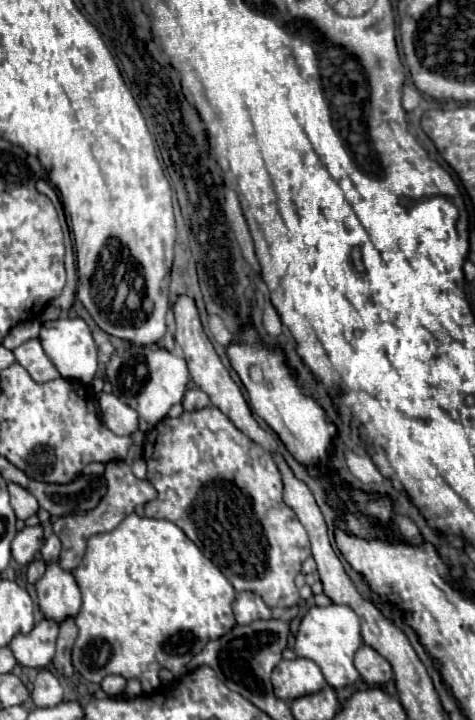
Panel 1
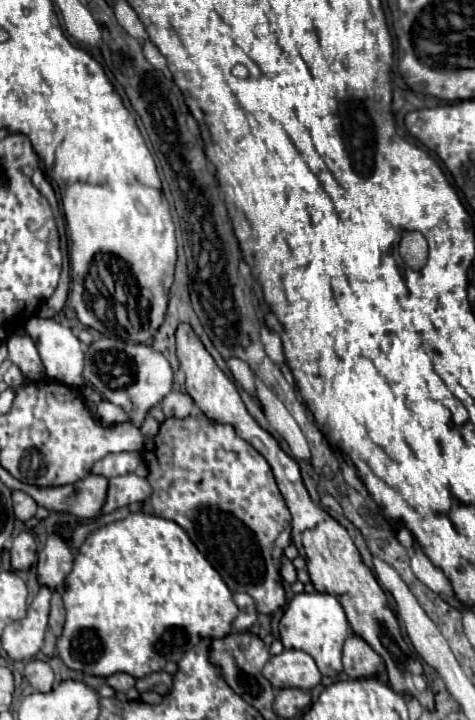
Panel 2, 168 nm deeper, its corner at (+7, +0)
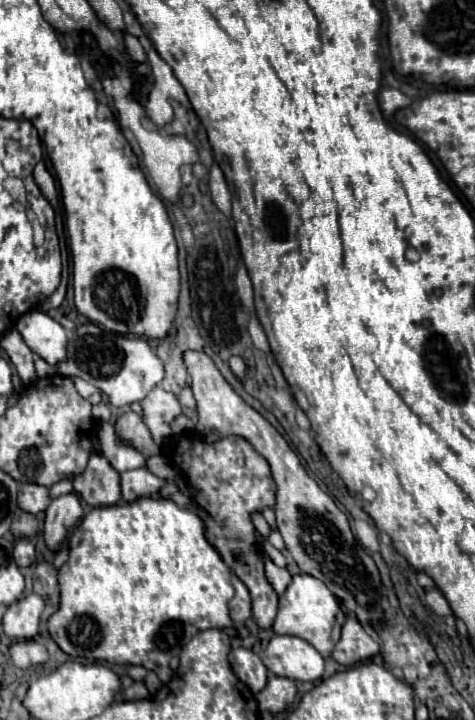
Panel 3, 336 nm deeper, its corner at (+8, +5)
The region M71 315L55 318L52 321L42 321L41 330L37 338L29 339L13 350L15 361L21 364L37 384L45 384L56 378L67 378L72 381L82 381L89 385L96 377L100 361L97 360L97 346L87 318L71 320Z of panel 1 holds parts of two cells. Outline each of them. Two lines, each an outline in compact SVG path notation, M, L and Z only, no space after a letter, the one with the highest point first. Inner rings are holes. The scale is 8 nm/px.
M71 315L64 318L55 318L52 321L42 321L41 330L38 339L45 354L49 356L57 370L61 373L62 378L72 381L82 381L82 383L89 385L96 377L97 369L100 367L100 361L97 360L97 346L89 326L87 318L77 318L71 320Z
M29 339L12 351L15 361L21 364L37 384L45 384L61 377L53 361L45 354L40 340Z

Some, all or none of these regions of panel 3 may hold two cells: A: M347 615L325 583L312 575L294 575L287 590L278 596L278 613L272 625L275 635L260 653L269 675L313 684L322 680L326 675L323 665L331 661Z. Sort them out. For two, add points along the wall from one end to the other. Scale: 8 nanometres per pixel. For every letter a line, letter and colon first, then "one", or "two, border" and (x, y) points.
A: two, border (275, 634), (290, 634), (303, 638), (325, 662)

